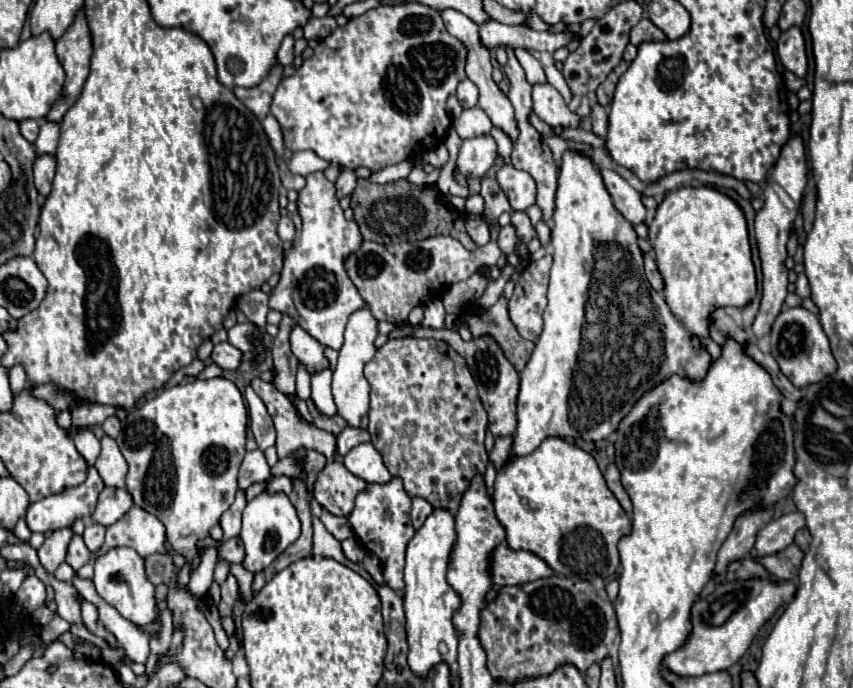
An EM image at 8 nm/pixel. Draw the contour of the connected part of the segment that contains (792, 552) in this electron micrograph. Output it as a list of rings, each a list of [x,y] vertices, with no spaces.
[[[791,543],[787,549],[775,553],[775,555],[751,557],[751,559],[761,563],[775,579],[789,581],[789,579],[797,577],[797,573],[799,573],[799,565],[803,561],[803,551],[795,543]]]

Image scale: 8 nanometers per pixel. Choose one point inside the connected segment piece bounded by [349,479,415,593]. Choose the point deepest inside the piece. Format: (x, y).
(380, 519)

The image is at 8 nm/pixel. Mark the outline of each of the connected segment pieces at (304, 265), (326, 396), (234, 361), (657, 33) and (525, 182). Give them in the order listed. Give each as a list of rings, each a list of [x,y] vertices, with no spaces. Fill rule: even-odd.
[[[323,171],[307,175],[307,185],[299,191],[297,205],[303,219],[303,231],[293,247],[285,253],[281,281],[271,291],[269,305],[271,309],[291,315],[321,345],[339,351],[343,345],[343,331],[351,313],[355,313],[355,309],[363,309],[365,305],[343,267],[345,257],[357,251],[363,239],[357,223],[343,217],[343,209],[335,199],[335,185],[325,179]],[[317,279],[327,279],[331,289],[317,289]]]
[[[331,369],[319,371],[311,377],[311,401],[325,417],[337,415],[337,407],[331,395]]]
[[[227,341],[225,343],[219,343],[215,345],[213,353],[211,353],[211,359],[215,365],[219,365],[221,369],[225,371],[233,371],[239,367],[239,359],[241,359],[241,351],[235,349],[233,345],[229,345]]]
[[[641,19],[633,29],[631,29],[631,43],[633,45],[641,45],[647,41],[667,41],[665,33],[661,29],[657,29],[649,19]]]
[[[501,167],[497,181],[515,211],[525,211],[535,203],[535,181],[529,173],[517,171],[515,167]]]

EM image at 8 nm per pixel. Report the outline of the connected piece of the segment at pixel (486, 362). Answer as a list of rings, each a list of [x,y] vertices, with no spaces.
[[[417,329],[411,335],[413,337],[433,337],[433,339],[437,337],[437,339],[443,339],[445,343],[449,343],[469,363],[471,375],[475,377],[475,383],[479,389],[479,397],[485,405],[485,411],[489,413],[489,431],[495,437],[511,437],[515,433],[515,425],[517,425],[515,401],[517,401],[517,393],[519,393],[519,373],[505,359],[503,351],[499,349],[499,345],[491,337],[479,337],[479,339],[465,343],[455,329],[441,329],[441,331]]]

